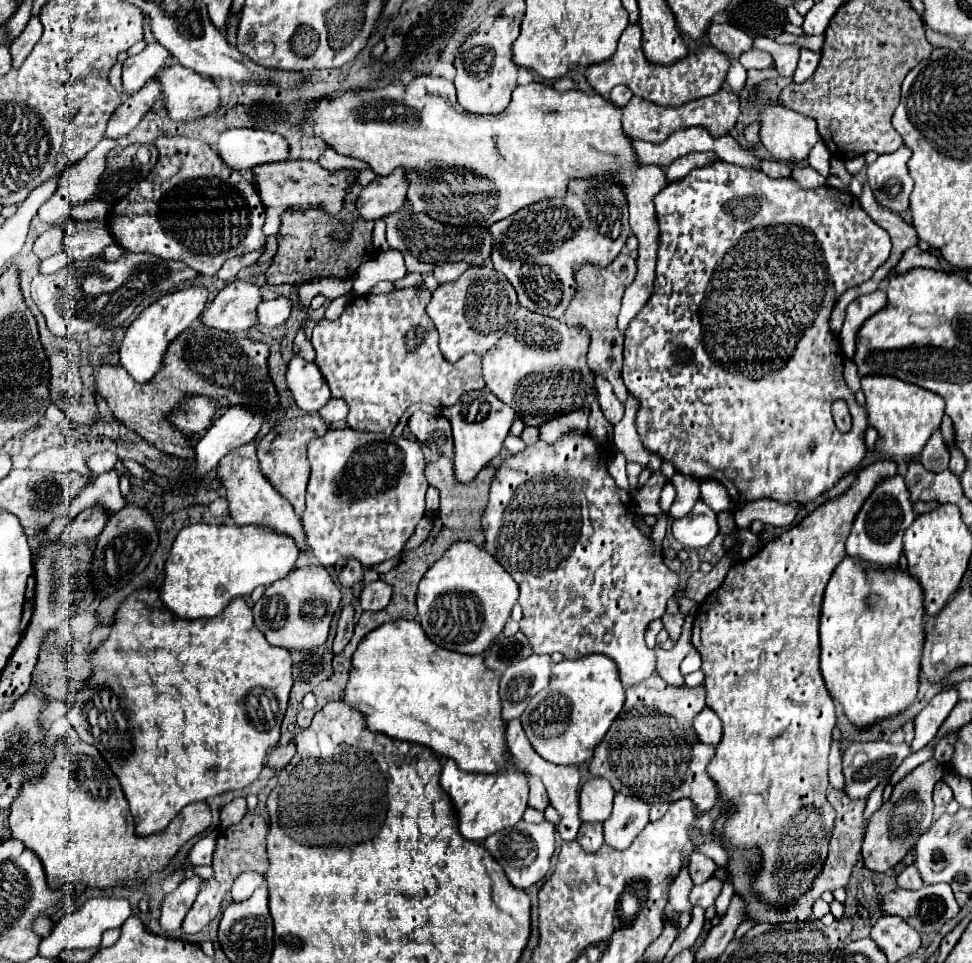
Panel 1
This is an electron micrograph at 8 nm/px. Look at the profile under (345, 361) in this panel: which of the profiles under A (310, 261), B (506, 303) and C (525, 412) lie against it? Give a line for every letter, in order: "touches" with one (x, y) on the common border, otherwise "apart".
A: apart
B: touches (438, 337)
C: touches (481, 371)

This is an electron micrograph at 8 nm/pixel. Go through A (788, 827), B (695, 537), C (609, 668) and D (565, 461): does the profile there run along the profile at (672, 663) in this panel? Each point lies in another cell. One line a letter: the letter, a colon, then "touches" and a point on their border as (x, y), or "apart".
A: touches (691, 633)
B: apart
C: apart
D: touches (655, 659)

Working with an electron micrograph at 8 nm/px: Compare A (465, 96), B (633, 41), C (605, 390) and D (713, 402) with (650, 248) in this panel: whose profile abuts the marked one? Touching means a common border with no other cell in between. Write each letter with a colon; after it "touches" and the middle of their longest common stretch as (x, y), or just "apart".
A: touches (477, 112)
B: touches (598, 94)
C: apart
D: touches (656, 257)

